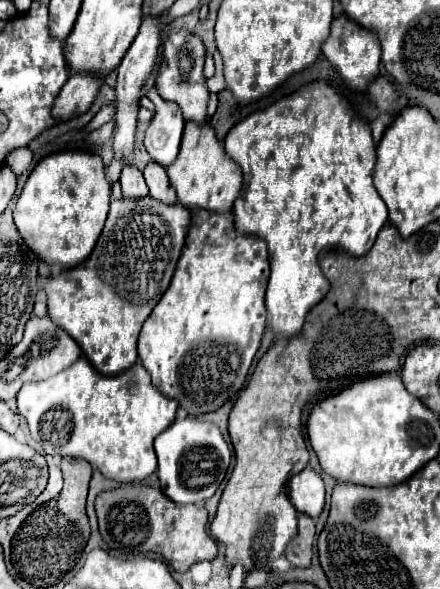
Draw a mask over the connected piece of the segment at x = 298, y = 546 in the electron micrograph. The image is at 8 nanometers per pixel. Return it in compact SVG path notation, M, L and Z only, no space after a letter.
M299 514L297 538L293 542L289 542L287 554L285 554L287 560L291 562L291 566L307 568L311 564L313 542L315 542L315 522L313 522L313 518L309 518L305 514Z

